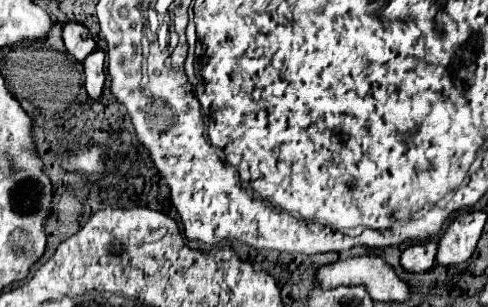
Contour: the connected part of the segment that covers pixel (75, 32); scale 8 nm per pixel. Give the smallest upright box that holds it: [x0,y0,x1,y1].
[63,22,97,62]

